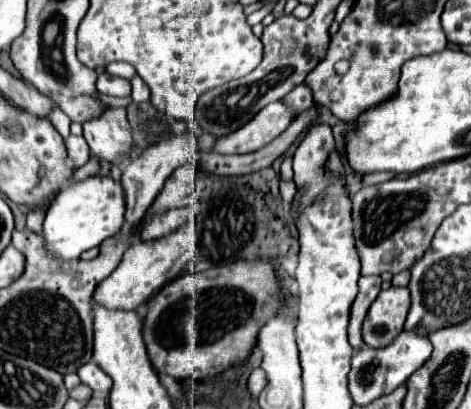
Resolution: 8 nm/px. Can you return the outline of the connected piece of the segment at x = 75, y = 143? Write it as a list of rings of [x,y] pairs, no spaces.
[[[69,135],[69,139],[65,141],[67,145],[67,151],[69,151],[69,159],[73,161],[75,169],[79,169],[81,165],[85,165],[89,161],[89,145],[85,143],[83,137],[75,137],[75,135]]]

